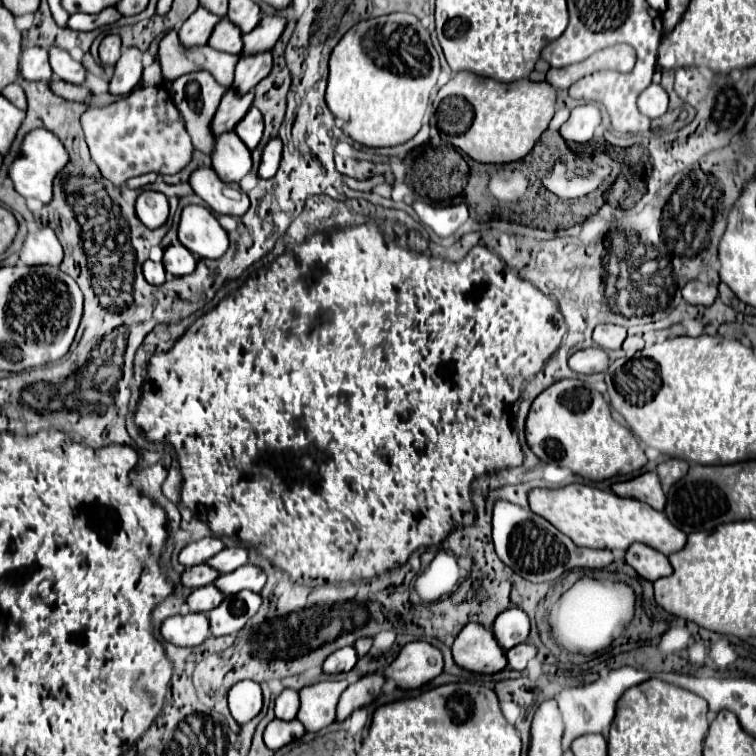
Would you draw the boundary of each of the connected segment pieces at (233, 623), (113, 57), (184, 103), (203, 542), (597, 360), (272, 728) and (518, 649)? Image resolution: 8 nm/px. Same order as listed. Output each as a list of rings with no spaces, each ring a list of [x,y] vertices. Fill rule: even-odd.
[[[241,591],[235,595],[227,595],[223,603],[211,611],[211,635],[231,635],[243,629],[243,625],[259,611],[261,595],[251,591]]]
[[[107,35],[101,41],[99,57],[101,57],[103,65],[115,65],[121,57],[121,37],[119,35]]]
[[[195,71],[195,73],[187,73],[183,77],[179,77],[175,83],[173,83],[173,89],[171,89],[171,99],[175,103],[175,107],[179,109],[181,113],[181,119],[183,119],[183,125],[191,137],[191,143],[195,145],[195,151],[201,151],[205,155],[211,155],[213,153],[213,145],[215,145],[215,133],[211,129],[211,121],[215,117],[215,109],[219,107],[219,101],[221,97],[225,95],[225,87],[221,87],[211,73],[207,71]]]
[[[203,537],[199,541],[193,541],[189,543],[181,553],[179,553],[179,563],[185,565],[185,567],[191,567],[191,565],[201,565],[205,563],[207,559],[211,559],[215,553],[223,551],[225,545],[221,539],[217,537]]]
[[[595,347],[581,349],[569,357],[569,367],[581,375],[601,373],[601,371],[605,371],[605,365],[607,365],[607,353],[603,349],[595,349]]]
[[[273,719],[265,729],[265,745],[271,751],[277,751],[277,749],[285,747],[287,743],[299,739],[303,733],[305,733],[305,729],[297,719],[293,719],[293,721]]]
[[[523,643],[523,645],[515,645],[515,649],[507,651],[507,661],[509,661],[511,669],[523,671],[535,655],[537,655],[537,647],[531,643]]]

